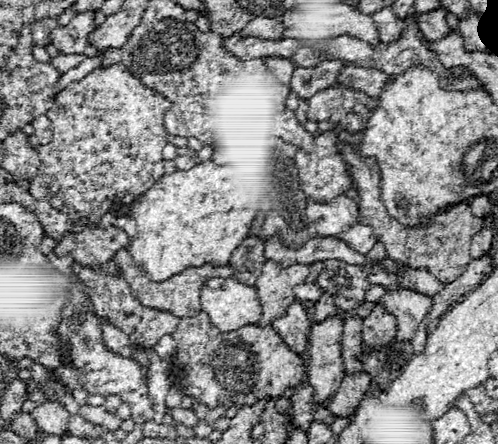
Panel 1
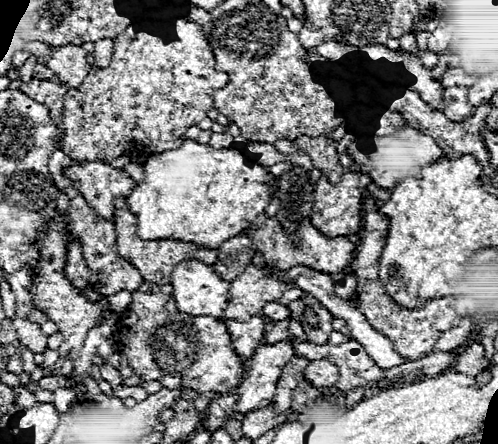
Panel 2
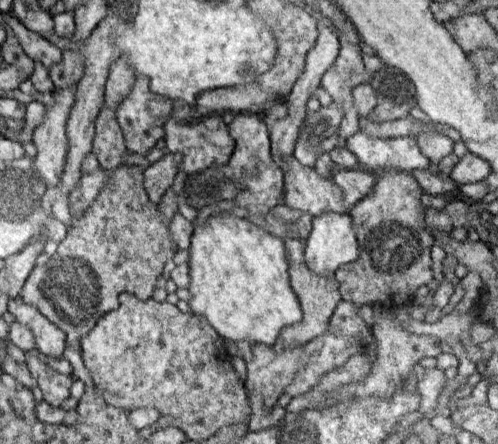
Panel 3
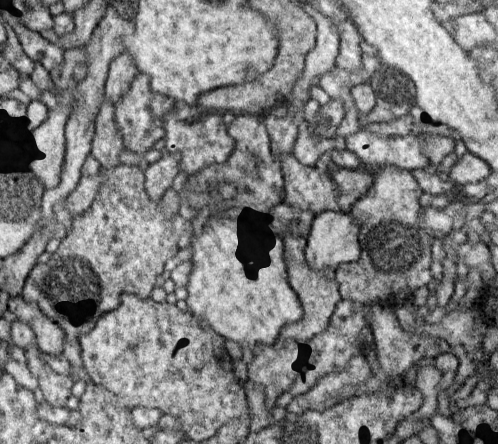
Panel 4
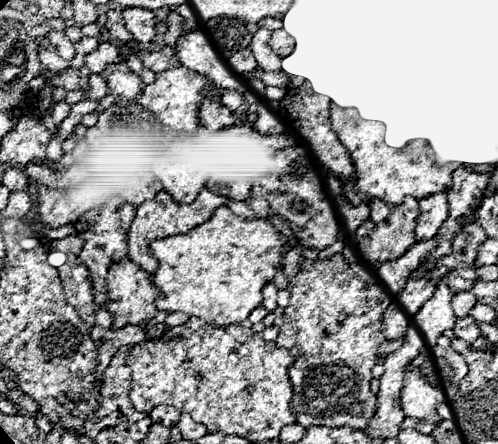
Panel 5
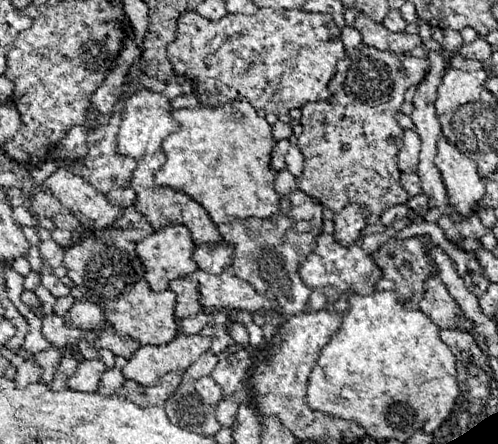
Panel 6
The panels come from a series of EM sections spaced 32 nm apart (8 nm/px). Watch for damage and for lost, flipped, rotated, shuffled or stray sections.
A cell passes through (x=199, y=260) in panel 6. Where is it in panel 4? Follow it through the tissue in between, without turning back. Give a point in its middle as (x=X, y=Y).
(x=288, y=220)

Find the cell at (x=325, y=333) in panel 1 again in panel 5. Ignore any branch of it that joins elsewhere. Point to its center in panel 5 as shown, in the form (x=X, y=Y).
(x=192, y=49)

